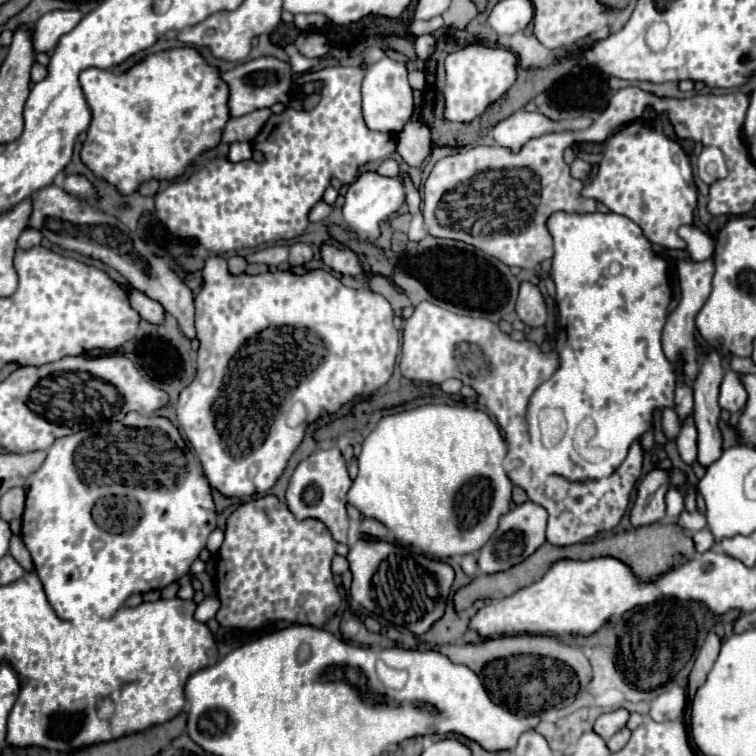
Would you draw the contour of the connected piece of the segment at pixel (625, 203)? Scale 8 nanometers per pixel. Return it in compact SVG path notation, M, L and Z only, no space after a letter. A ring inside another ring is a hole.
M635 121L621 127L615 135L611 135L603 145L603 161L599 165L597 177L585 185L583 197L601 201L609 211L629 217L633 223L637 223L643 229L649 241L663 247L671 247L671 249L685 249L685 243L679 239L677 229L681 225L693 223L697 189L693 183L693 169L691 169L689 155L681 149L681 145L675 139L665 137L663 131L651 129L643 125L641 121Z

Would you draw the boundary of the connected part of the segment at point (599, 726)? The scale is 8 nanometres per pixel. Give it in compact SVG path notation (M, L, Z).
M617 709L617 711L613 711L613 713L603 713L603 715L595 721L593 731L595 731L601 739L607 741L613 733L617 733L619 729L625 727L627 719L629 719L629 711L625 711L625 709Z

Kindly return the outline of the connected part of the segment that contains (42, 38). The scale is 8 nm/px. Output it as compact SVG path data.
M49 11L31 29L31 43L35 53L51 51L61 35L69 33L83 15L79 11Z

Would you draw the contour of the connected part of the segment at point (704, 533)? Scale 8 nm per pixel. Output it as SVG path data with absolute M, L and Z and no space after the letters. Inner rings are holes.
M701 529L701 531L693 533L691 539L695 541L695 549L697 549L697 553L705 553L705 551L709 551L709 549L715 545L713 535L711 535L709 529Z

